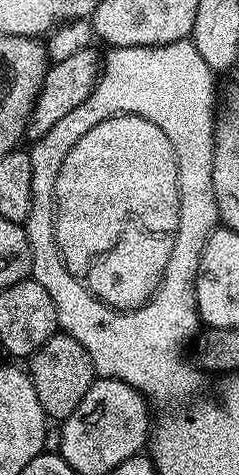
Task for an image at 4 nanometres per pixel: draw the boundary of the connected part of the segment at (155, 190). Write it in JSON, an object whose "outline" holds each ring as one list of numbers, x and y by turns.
{"outline":[[119,115,96,123,77,141,56,175,56,243,74,277,86,275,92,251,106,249,104,217,110,215,108,211,128,207,126,193,134,195,134,209,146,211,154,227,178,227,178,164,168,135,148,119]]}

